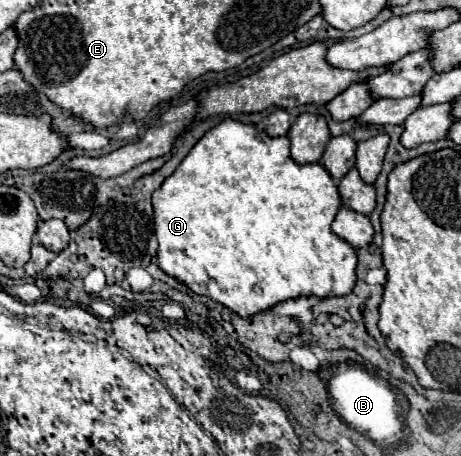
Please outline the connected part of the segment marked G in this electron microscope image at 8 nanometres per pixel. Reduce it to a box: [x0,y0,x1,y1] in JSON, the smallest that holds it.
[152,119,356,317]

